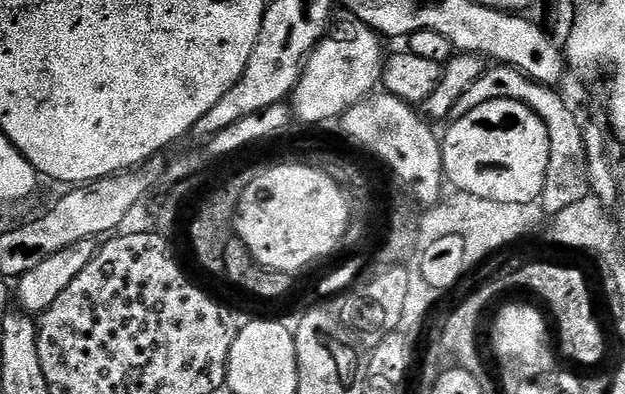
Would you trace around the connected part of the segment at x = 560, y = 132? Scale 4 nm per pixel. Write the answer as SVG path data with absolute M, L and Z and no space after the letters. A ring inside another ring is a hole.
M495 65L488 68L483 76L477 80L462 98L451 109L450 120L457 120L473 111L482 103L492 99L511 99L521 102L535 111L547 127L549 141L549 158L547 159L547 179L543 183L543 191L539 198L539 205L546 214L556 215L572 204L579 204L590 192L588 179L588 157L584 147L584 128L580 118L571 113L564 106L560 92L552 86L539 84L531 80L510 65ZM549 212L549 213L548 213Z

